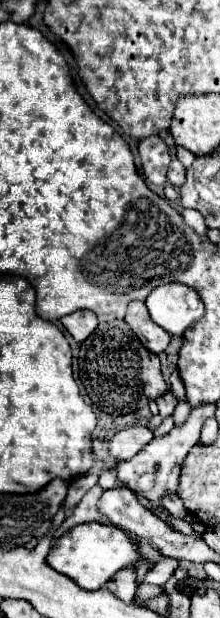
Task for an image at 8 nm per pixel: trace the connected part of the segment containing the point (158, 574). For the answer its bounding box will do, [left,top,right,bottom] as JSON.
[143,560,177,586]

